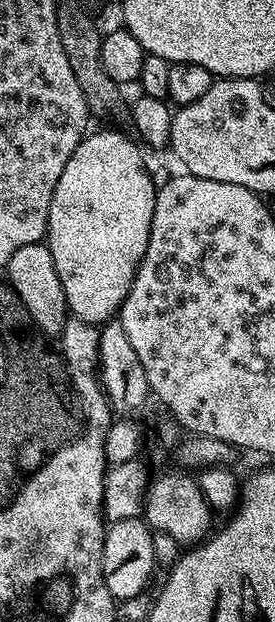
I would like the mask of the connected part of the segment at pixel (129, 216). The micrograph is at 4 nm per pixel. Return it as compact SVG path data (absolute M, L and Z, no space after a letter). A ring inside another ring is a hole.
M118 130L93 134L83 138L58 181L50 206L48 245L66 292L69 313L85 322L105 324L121 311L134 277L138 275L142 257L146 255L152 232L156 182L154 186L146 171L146 162L138 151L139 143L133 137L130 139Z

